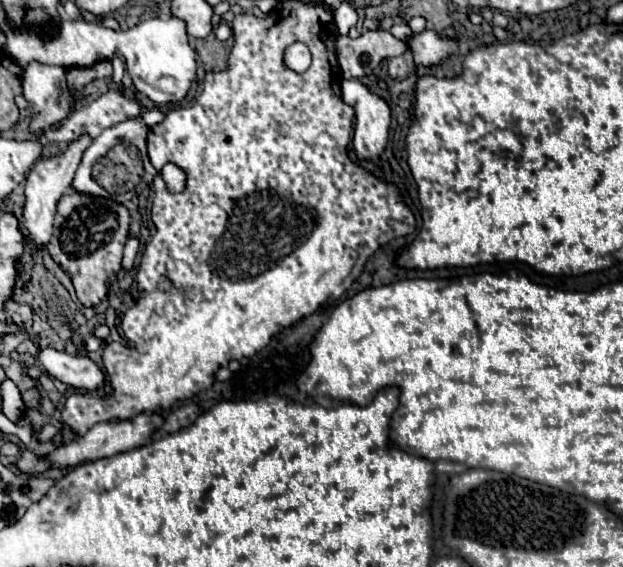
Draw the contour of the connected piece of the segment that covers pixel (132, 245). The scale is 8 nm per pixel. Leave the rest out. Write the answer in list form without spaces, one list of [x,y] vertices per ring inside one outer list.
[[[131,235],[131,237],[127,239],[125,255],[123,255],[123,267],[125,267],[125,269],[131,269],[131,267],[133,267],[133,261],[135,261],[137,251],[139,251],[139,237],[137,237],[137,235]]]

